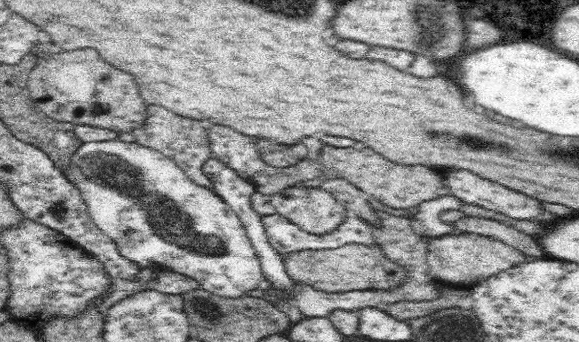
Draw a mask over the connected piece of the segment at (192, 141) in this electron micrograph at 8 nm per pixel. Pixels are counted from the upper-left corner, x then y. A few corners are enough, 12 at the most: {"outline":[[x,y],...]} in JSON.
{"outline":[[146,105],[140,146],[169,158],[211,190],[201,169],[211,155],[205,124]]}

